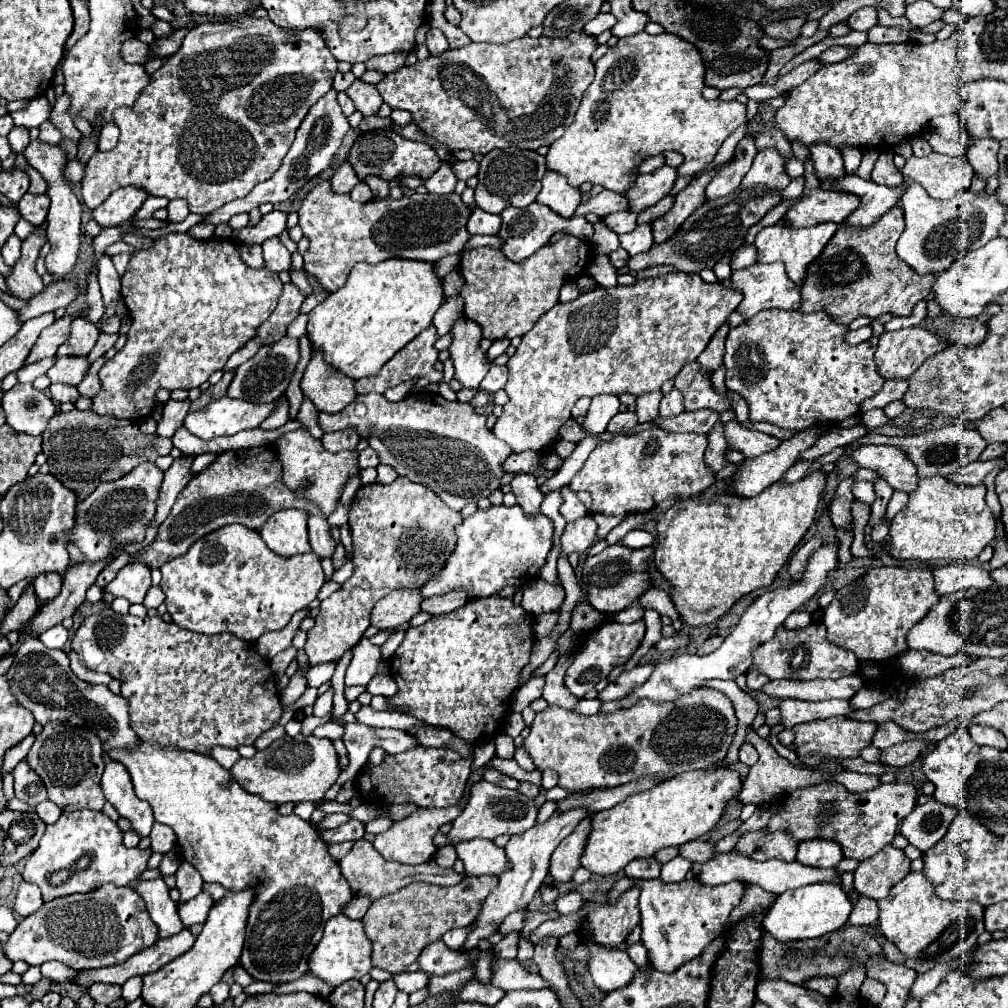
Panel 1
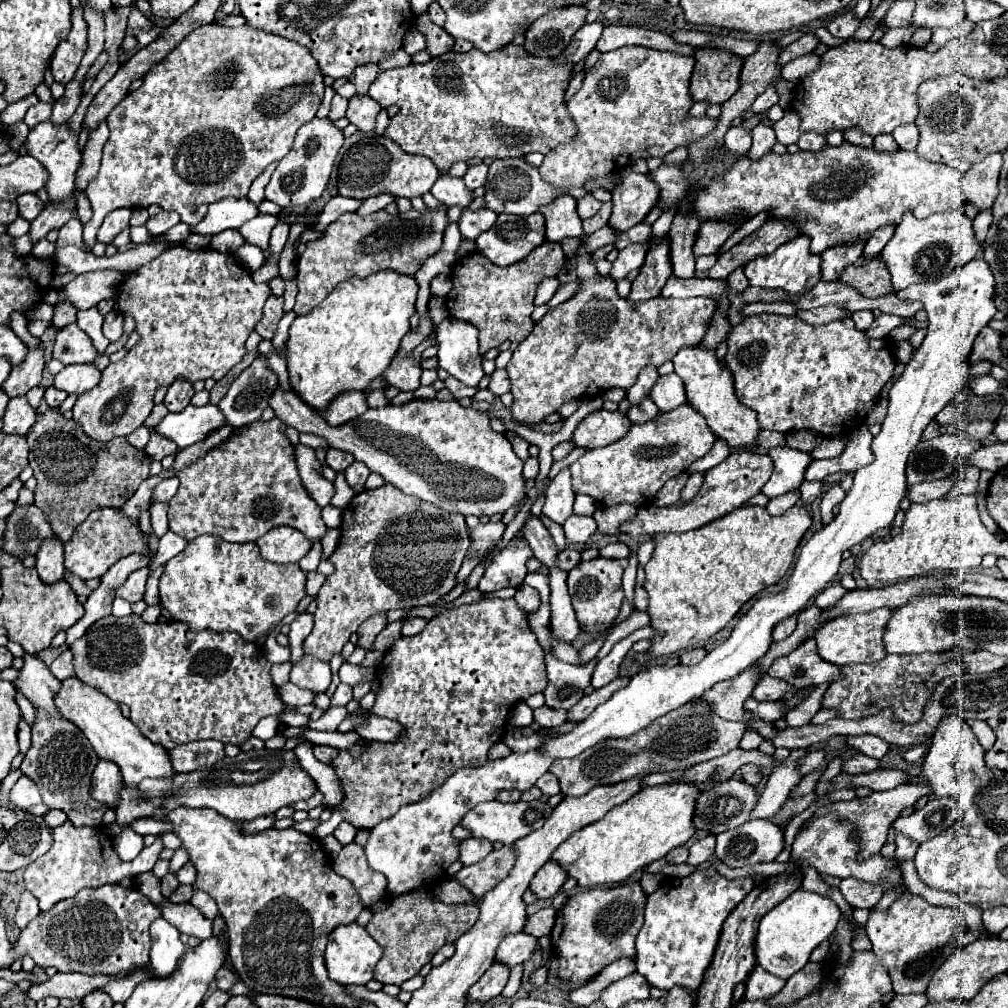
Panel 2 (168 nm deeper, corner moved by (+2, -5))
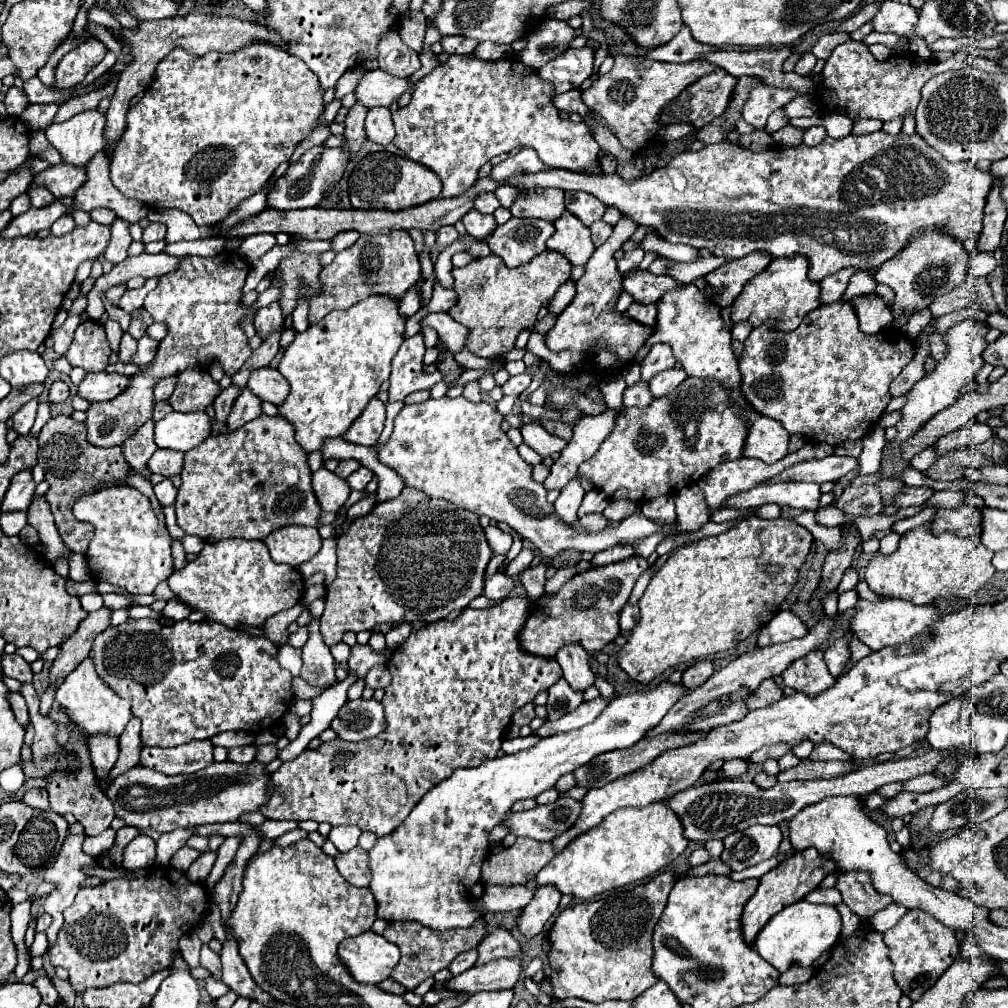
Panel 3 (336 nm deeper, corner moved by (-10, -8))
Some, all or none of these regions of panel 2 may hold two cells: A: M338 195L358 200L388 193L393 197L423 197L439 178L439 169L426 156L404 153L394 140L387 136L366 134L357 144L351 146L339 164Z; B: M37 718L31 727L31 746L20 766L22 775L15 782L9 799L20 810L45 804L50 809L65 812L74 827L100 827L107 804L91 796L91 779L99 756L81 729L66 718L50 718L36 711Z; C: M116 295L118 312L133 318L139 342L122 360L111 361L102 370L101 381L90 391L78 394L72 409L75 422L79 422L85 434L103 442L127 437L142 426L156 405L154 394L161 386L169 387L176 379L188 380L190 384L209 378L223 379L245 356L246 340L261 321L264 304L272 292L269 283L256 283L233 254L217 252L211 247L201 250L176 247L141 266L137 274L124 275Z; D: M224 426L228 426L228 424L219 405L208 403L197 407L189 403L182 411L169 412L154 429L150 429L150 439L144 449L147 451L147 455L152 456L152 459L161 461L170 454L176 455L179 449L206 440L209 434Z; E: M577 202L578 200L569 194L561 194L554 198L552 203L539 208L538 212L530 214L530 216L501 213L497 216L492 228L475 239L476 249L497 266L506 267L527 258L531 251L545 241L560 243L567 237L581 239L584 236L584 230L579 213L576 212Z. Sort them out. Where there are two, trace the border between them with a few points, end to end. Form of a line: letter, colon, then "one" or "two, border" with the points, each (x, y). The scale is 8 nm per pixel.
A: one
B: two, border (22, 775), (26, 775), (36, 785), (42, 801)
C: one
D: two, border (153, 429), (169, 438), (179, 448)
E: two, border (538, 212), (545, 221), (544, 235), (546, 240)

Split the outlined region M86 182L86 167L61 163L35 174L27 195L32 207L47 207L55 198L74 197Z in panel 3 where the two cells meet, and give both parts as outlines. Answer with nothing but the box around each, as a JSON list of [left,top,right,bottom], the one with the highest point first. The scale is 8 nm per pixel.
[[32,163,86,200],[27,184,55,208]]

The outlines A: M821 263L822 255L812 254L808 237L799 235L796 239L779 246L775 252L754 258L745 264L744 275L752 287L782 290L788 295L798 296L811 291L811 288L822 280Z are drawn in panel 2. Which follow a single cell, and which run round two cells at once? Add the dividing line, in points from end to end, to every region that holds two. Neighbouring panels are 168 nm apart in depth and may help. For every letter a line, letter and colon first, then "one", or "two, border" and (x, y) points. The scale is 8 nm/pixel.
A: one

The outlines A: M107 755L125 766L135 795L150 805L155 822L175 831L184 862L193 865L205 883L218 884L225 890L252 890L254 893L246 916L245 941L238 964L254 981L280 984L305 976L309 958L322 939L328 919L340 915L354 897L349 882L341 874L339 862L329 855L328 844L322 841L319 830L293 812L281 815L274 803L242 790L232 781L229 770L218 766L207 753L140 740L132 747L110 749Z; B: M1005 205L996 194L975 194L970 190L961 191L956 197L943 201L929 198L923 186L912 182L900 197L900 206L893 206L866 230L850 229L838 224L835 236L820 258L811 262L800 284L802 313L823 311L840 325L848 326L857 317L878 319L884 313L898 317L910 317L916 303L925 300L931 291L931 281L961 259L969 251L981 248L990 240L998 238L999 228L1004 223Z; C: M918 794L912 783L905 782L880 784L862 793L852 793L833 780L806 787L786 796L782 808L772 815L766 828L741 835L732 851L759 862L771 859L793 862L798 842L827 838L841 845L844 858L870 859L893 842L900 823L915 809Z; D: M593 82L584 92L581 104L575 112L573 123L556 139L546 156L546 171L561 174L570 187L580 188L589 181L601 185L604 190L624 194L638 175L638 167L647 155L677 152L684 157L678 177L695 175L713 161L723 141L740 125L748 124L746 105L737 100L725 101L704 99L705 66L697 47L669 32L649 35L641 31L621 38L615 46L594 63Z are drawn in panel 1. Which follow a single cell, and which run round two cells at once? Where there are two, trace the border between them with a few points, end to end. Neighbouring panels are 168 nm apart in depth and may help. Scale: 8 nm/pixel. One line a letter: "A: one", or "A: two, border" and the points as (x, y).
A: one
B: two, border (900, 206), (904, 227), (895, 243), (896, 255), (915, 273), (934, 275)
C: two, border (765, 829), (770, 831), (784, 829), (797, 842)
D: one

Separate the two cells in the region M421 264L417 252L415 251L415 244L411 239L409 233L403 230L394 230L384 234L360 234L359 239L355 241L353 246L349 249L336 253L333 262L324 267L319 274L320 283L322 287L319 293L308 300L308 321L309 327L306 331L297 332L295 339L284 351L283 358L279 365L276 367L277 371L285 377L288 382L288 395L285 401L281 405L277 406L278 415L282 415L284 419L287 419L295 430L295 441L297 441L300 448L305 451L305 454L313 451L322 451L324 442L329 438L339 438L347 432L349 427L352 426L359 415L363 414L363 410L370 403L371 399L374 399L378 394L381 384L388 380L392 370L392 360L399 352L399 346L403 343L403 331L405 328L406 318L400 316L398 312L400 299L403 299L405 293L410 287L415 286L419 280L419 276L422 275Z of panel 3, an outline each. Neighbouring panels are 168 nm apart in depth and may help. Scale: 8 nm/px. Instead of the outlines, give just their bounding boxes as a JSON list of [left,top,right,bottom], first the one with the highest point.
[[308,230,422,324],[276,295,406,454]]

